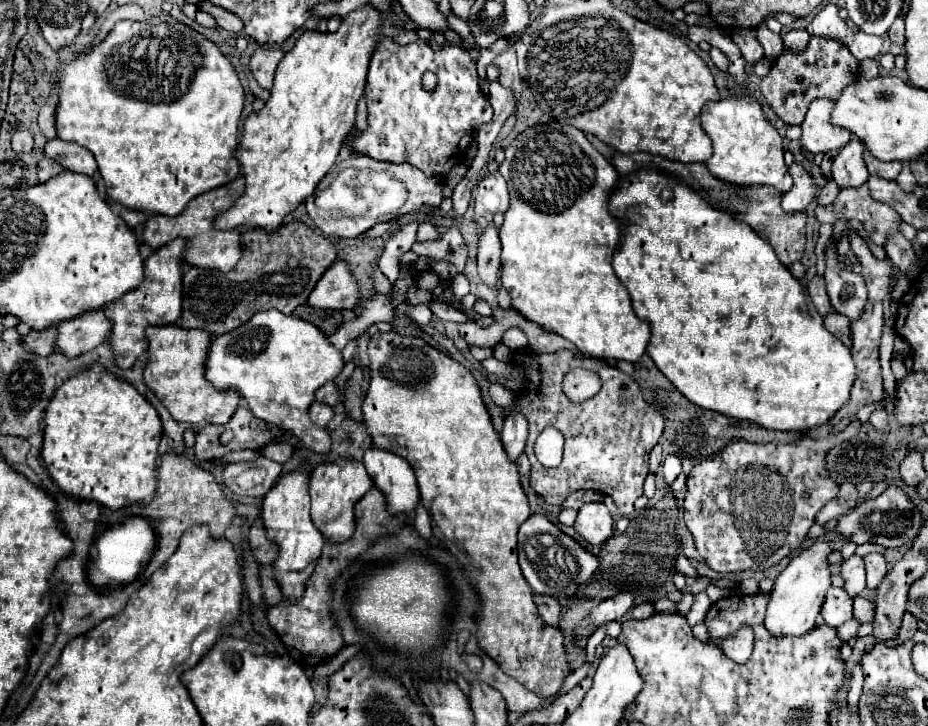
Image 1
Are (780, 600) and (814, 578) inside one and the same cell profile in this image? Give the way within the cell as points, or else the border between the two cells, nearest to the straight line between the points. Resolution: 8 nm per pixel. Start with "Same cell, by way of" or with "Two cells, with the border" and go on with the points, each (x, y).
Same cell, by way of (807, 584)

